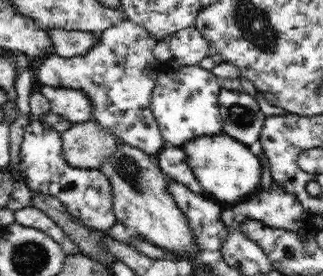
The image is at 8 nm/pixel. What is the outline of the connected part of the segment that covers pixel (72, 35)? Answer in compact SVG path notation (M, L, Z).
M51 29L47 31L52 51L62 57L70 57L87 52L96 42L96 32Z

